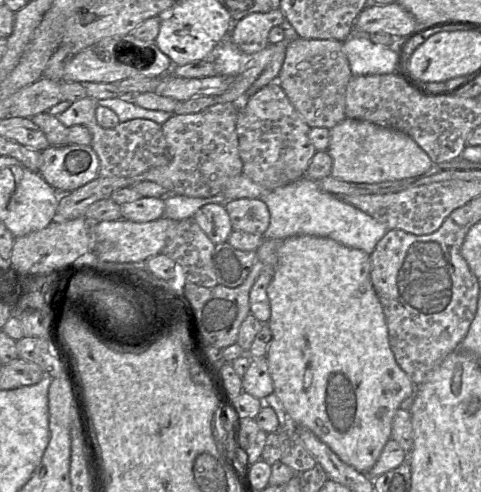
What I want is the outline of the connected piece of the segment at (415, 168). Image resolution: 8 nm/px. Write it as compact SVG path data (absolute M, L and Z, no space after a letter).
M345 118L330 129L327 152L333 160L331 176L353 183L380 183L419 176L433 165L428 154L406 133L364 120Z

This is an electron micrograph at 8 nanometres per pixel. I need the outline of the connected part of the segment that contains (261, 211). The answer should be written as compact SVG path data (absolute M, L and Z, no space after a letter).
M241 198L229 201L225 208L232 229L262 236L270 224L270 212L261 199Z

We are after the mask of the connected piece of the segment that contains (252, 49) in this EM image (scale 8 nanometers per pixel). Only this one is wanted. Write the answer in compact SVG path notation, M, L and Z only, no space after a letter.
M280 8L267 13L252 13L236 21L227 38L243 52L252 54L269 44L269 31L275 26L280 26L285 20Z

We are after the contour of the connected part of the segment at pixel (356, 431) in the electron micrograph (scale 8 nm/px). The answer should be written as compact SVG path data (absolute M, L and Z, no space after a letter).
M310 235L292 236L283 240L278 249L277 265L267 288L271 305L268 325L272 340L268 346L266 359L269 373L274 383L274 393L282 402L291 422L310 429L326 443L338 457L362 473L368 473L377 462L385 444L391 438L392 422L396 411L404 399L413 391L413 382L396 362L389 344L388 327L383 307L375 292L371 279L370 255L363 250L345 246L331 238Z

